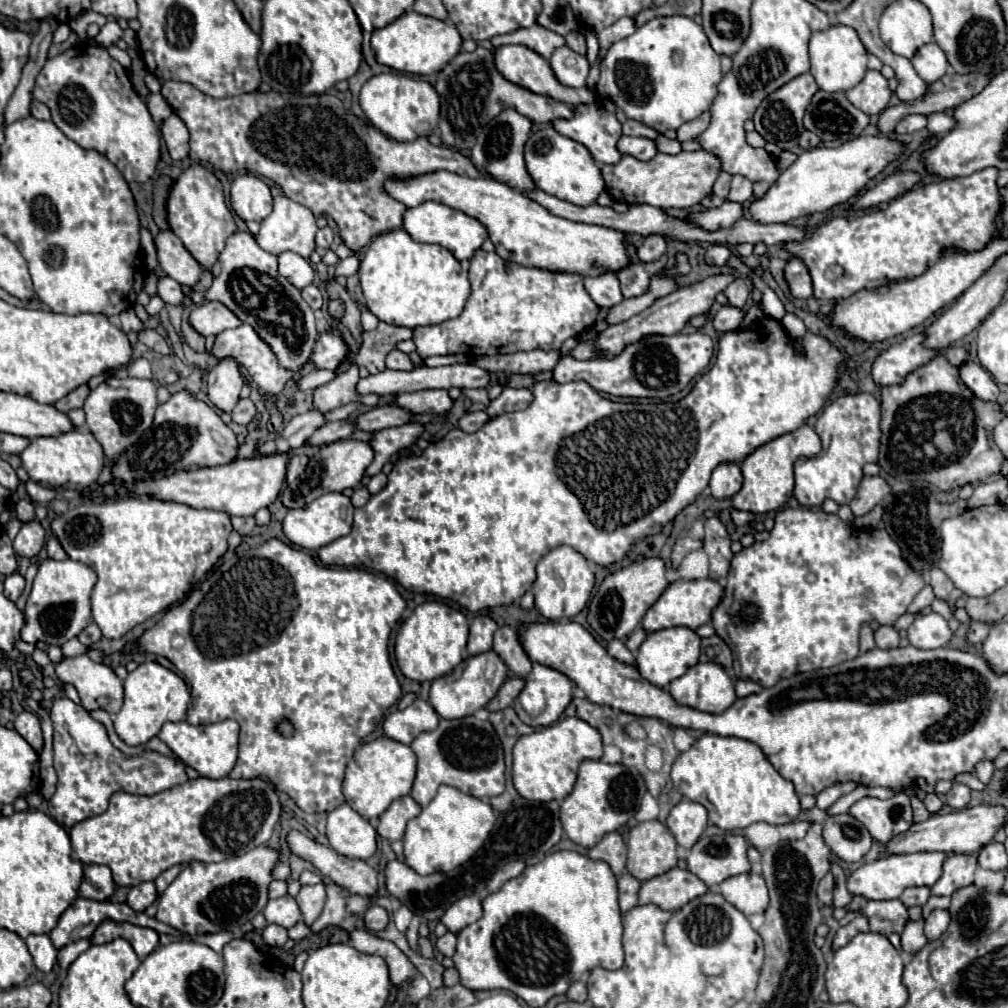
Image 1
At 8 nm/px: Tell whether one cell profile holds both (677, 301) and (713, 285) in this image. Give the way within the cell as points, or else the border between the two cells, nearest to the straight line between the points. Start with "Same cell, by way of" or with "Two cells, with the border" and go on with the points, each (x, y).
Same cell, by way of (697, 295)

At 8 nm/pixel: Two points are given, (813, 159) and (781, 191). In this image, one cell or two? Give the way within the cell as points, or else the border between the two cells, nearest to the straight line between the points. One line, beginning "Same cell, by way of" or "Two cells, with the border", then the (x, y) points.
Same cell, by way of (806, 183)

